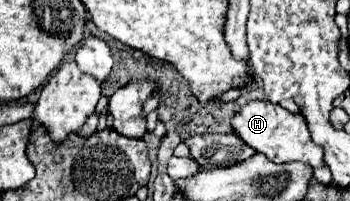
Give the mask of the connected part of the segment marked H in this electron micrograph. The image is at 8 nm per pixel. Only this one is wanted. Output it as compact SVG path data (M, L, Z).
M247 102L233 118L231 118L233 132L255 152L265 154L271 162L283 164L283 162L305 162L313 168L319 168L325 164L323 160L323 148L311 142L311 134L307 130L307 124L303 122L301 114L291 114L279 104L273 102Z

